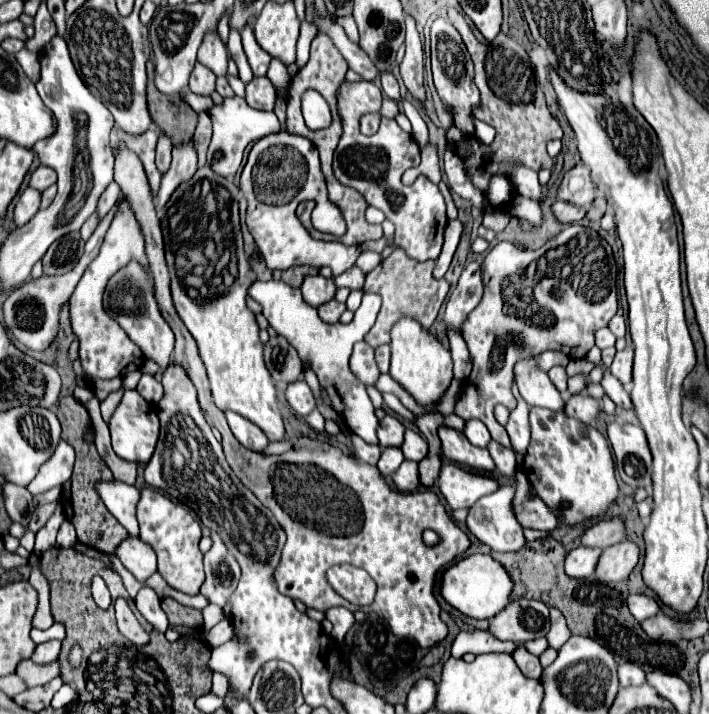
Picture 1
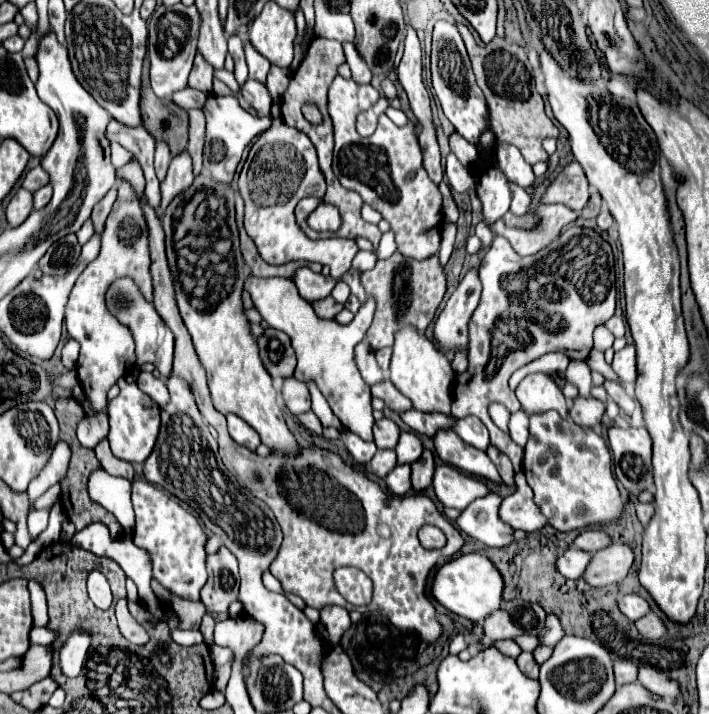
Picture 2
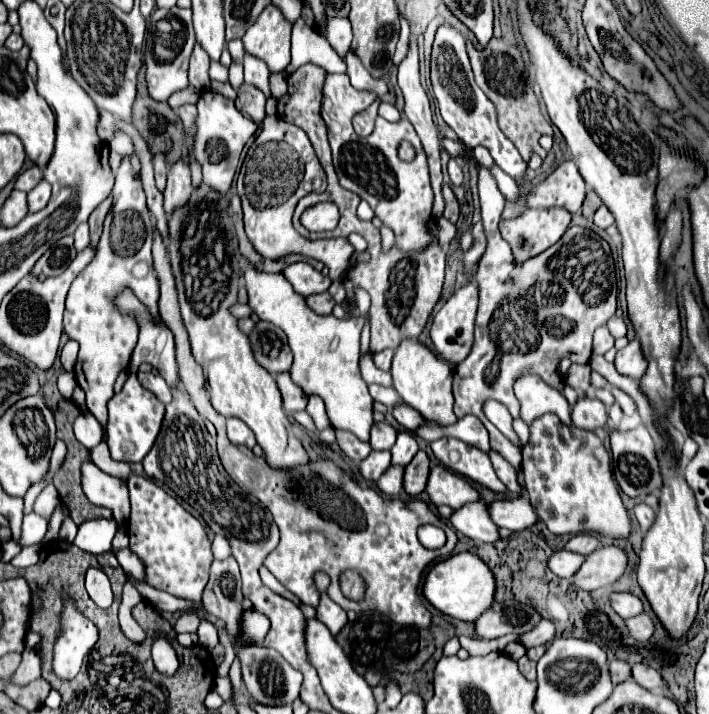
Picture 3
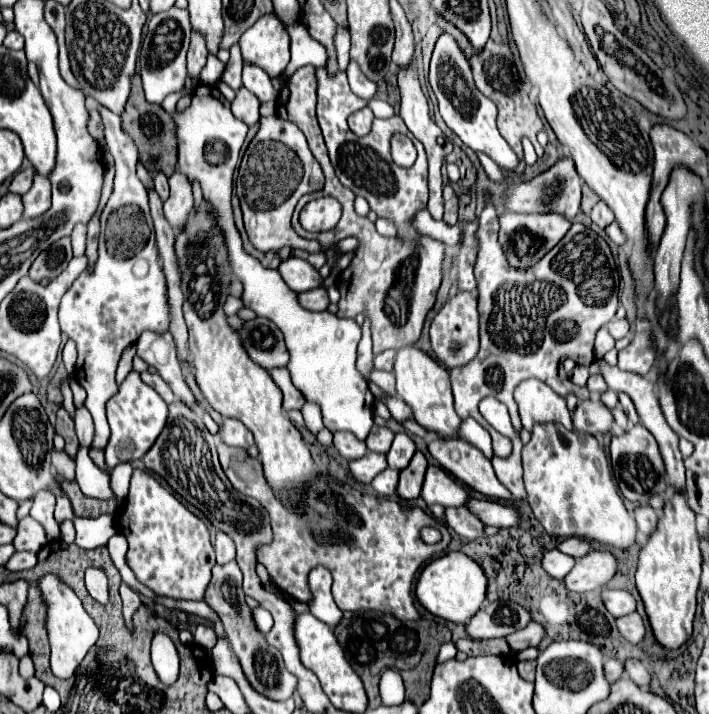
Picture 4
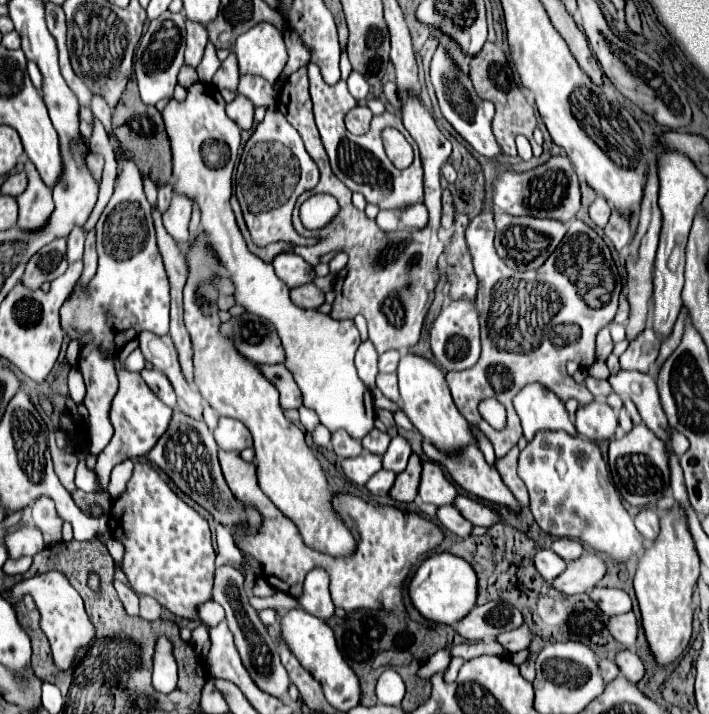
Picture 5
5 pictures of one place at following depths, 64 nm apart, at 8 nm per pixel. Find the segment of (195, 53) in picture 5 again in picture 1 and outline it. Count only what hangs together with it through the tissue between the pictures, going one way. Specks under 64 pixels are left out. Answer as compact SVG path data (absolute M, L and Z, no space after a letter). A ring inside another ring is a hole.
M196 64L192 76L190 76L190 90L198 96L212 96L216 92L216 76L212 70L204 68L202 64Z

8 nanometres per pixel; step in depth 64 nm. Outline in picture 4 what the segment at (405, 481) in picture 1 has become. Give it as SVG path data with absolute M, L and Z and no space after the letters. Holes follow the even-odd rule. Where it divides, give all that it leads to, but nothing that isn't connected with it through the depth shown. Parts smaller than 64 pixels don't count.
M386 468L384 472L380 472L380 474L372 480L372 488L374 488L380 496L396 496L398 476L400 476L400 470L396 470L396 468Z

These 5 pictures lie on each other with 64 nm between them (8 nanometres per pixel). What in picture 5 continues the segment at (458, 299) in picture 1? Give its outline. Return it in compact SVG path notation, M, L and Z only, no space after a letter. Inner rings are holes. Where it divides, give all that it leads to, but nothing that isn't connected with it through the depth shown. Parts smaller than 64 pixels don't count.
M452 300L432 324L430 330L430 346L438 366L444 370L464 370L476 364L480 356L480 324L476 304L470 300Z

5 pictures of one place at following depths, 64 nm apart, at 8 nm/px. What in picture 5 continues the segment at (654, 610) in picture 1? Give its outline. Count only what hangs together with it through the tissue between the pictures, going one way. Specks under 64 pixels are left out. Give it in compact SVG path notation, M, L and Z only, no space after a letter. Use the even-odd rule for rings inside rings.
M594 588L590 592L590 598L598 602L604 614L616 616L616 614L626 614L632 610L632 600L624 590L618 588Z

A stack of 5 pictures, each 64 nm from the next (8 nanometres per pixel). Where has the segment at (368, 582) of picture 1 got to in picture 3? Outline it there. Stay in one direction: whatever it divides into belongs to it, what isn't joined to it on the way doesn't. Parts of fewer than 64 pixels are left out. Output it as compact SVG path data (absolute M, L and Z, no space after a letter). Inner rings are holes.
M346 570L340 574L340 588L344 595L352 600L364 600L366 594L366 582L362 576L354 570Z

